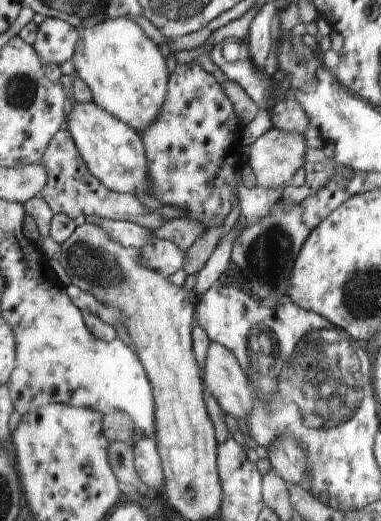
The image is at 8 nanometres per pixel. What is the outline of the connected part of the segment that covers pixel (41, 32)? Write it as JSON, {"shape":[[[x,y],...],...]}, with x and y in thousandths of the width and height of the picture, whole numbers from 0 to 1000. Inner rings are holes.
{"shape":[[[142,33],[118,35],[118,42],[100,54],[97,75],[84,92],[92,92],[115,127],[152,129],[192,111],[197,88],[207,81],[207,56]]]}

